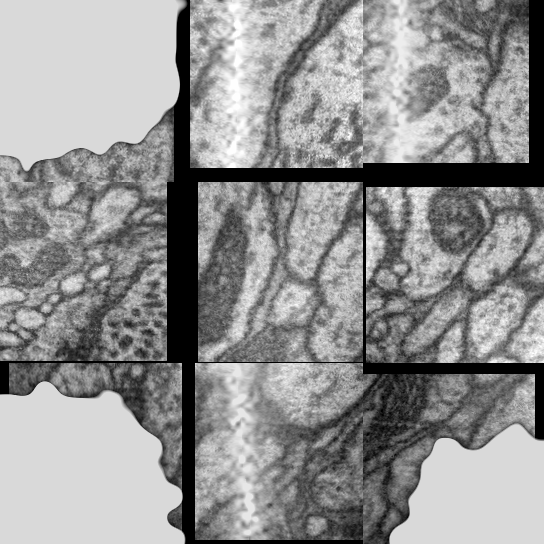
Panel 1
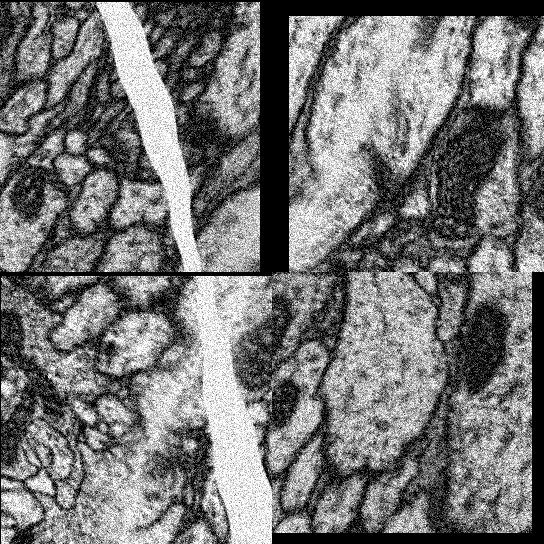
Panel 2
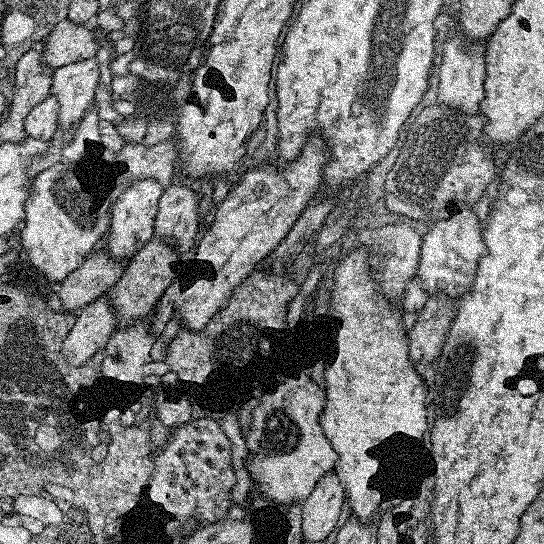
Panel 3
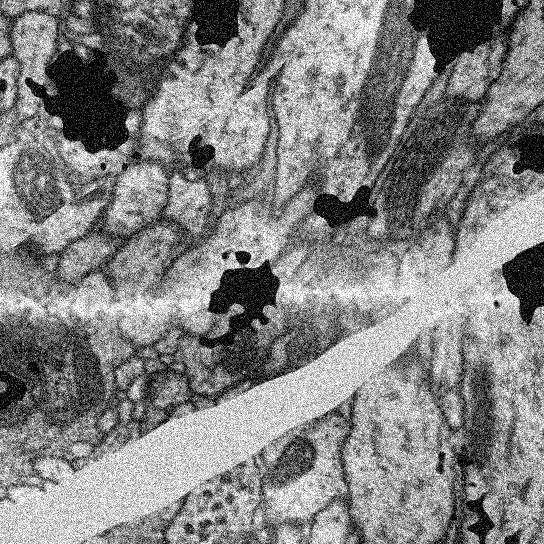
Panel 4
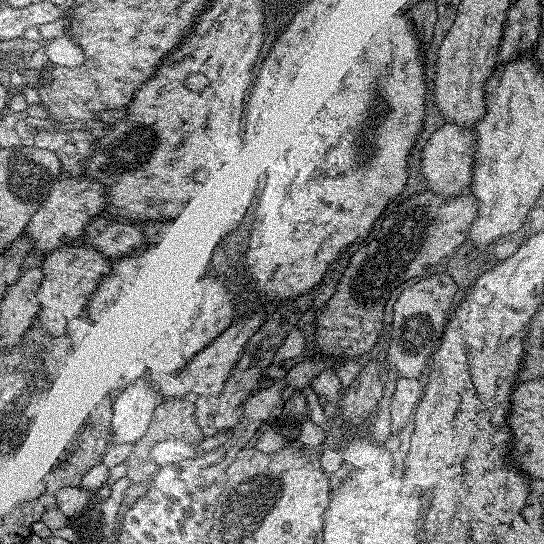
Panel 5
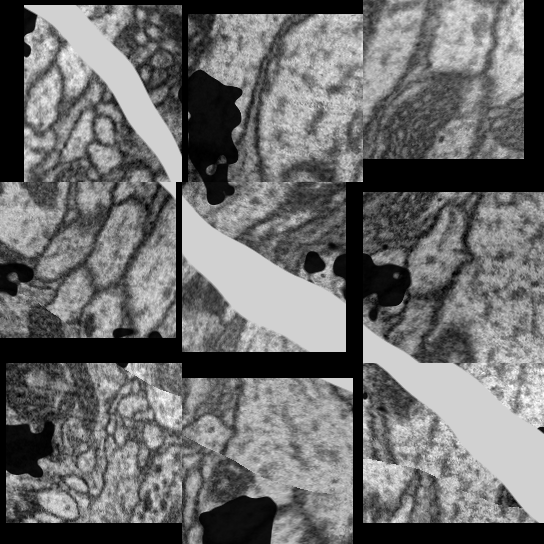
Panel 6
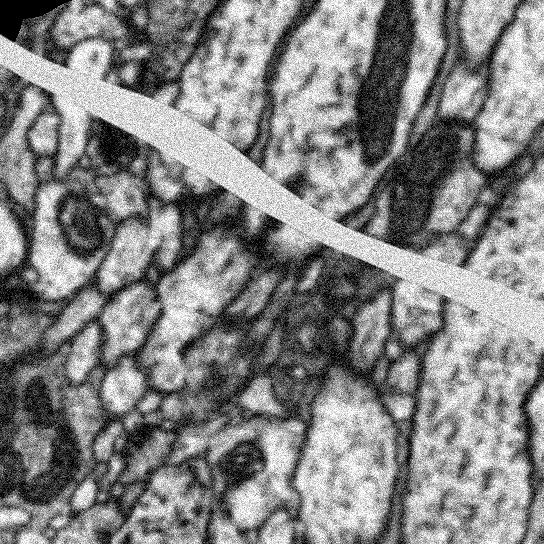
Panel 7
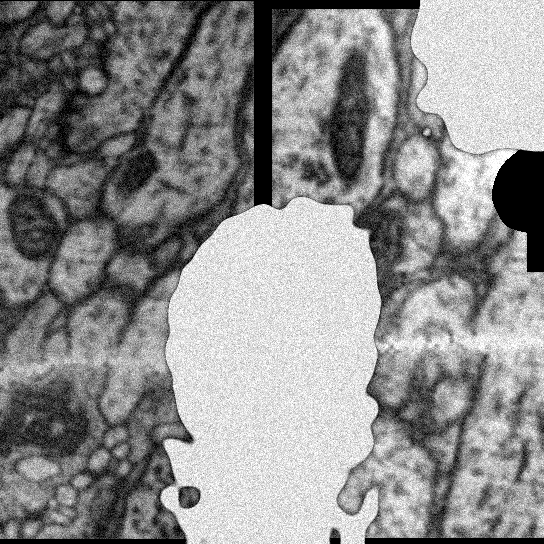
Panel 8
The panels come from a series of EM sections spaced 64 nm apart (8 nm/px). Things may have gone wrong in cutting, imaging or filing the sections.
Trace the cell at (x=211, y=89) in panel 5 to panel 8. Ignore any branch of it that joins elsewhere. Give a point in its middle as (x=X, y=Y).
(x=188, y=159)

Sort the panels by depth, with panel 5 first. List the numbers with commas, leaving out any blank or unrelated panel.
5, 8, 1, 7, 4, 3, 6, 2

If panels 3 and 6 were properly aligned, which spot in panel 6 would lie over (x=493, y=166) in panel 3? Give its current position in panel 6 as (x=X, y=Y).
(x=471, y=140)

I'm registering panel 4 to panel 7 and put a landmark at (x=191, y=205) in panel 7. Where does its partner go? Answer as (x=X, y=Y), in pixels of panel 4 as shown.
(x=217, y=188)

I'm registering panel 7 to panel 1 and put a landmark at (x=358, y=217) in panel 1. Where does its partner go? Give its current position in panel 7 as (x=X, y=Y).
(x=531, y=6)

